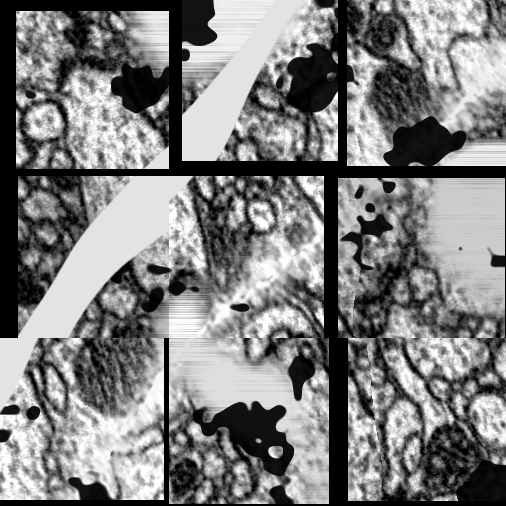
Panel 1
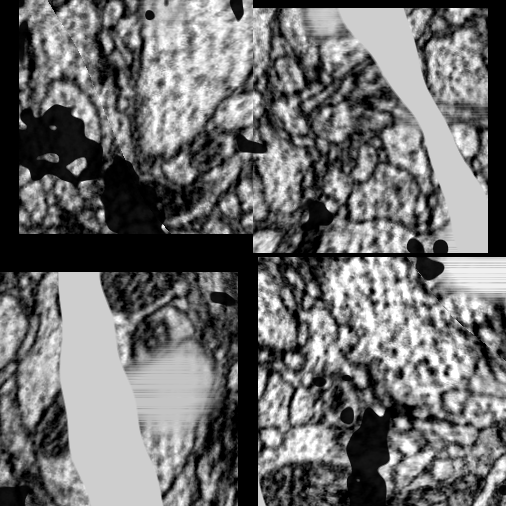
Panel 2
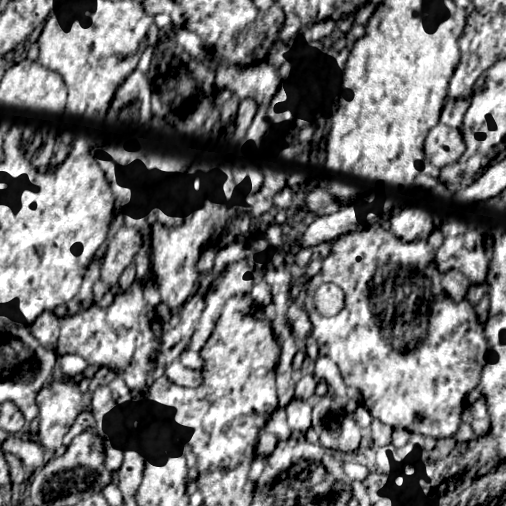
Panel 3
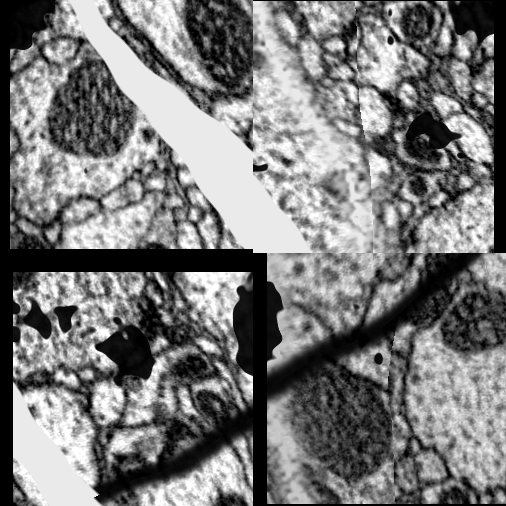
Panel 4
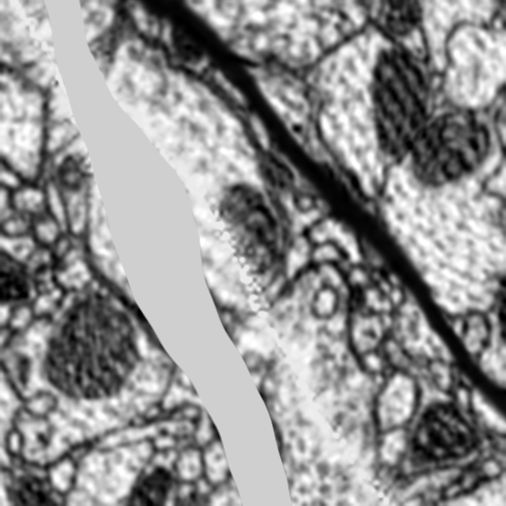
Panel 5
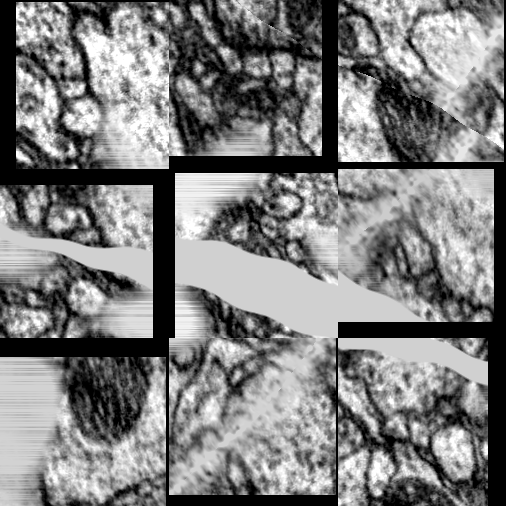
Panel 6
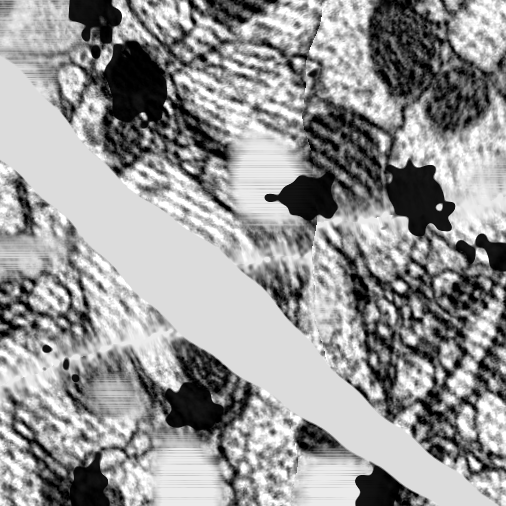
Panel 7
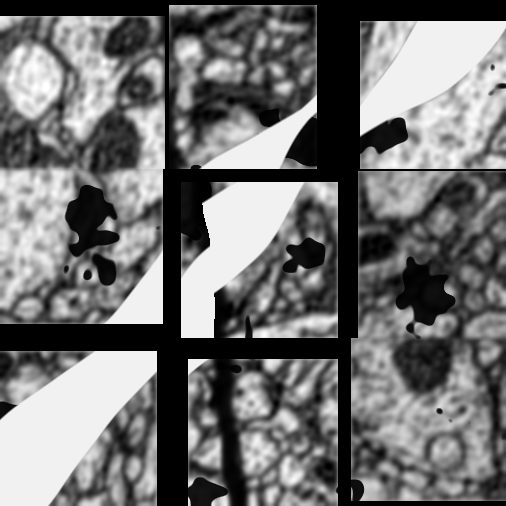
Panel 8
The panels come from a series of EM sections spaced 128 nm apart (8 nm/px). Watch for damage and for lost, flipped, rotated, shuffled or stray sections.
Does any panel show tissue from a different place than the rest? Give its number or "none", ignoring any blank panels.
none

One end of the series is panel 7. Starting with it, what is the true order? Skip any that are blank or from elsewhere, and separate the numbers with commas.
7, 4, 5, 1, 6, 3, 8, 2

